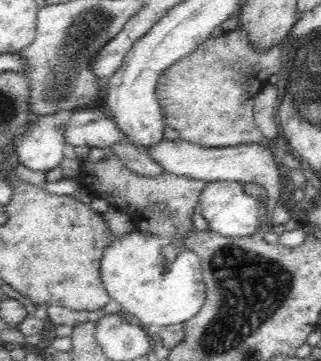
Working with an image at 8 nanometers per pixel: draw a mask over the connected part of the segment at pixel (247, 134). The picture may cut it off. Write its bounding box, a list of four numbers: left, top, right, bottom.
[156,27,282,153]

